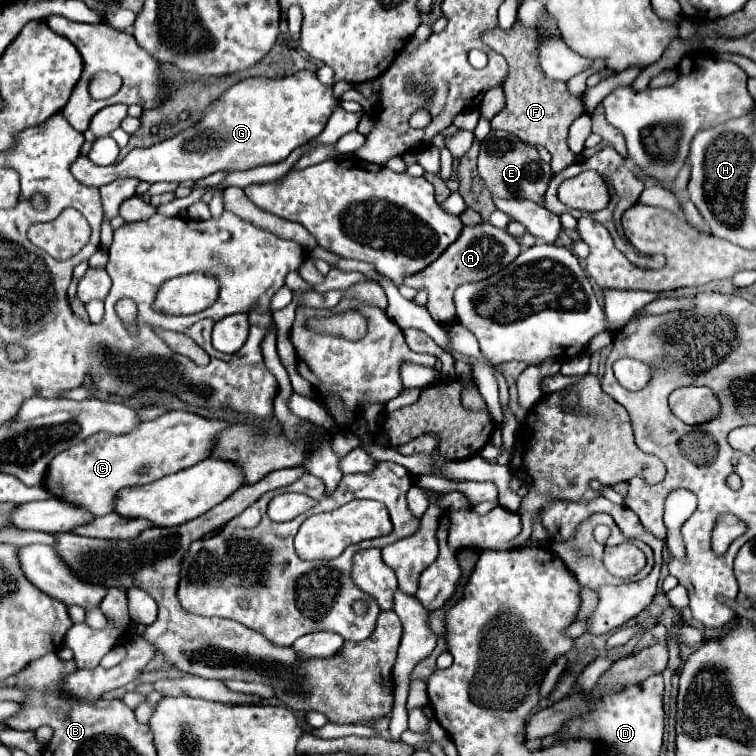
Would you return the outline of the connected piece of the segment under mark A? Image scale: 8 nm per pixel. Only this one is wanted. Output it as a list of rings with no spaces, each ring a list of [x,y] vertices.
[[[482,221],[478,225],[468,225],[462,229],[460,237],[432,263],[432,267],[426,267],[420,271],[420,275],[410,275],[404,285],[414,287],[416,291],[426,289],[428,303],[426,309],[430,311],[432,319],[438,325],[450,325],[456,319],[456,305],[454,305],[454,291],[462,283],[474,283],[480,279],[488,279],[490,275],[498,273],[502,267],[512,263],[520,255],[522,247],[516,237],[512,237],[506,229],[498,229],[488,221]]]

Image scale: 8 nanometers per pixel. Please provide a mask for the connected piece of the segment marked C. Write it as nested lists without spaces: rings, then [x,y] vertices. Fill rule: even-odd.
[[[168,411],[152,421],[136,425],[124,435],[100,431],[64,449],[50,461],[44,473],[44,489],[66,503],[90,511],[94,517],[108,515],[116,491],[152,483],[204,461],[210,455],[214,437],[224,427],[228,427],[224,421],[204,419],[186,411]]]

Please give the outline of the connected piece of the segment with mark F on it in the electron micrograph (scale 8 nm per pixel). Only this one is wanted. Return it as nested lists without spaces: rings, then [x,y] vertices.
[[[516,19],[510,31],[494,27],[490,31],[484,31],[482,39],[490,49],[504,55],[510,67],[510,75],[502,85],[506,93],[506,107],[492,117],[492,129],[502,129],[526,143],[538,143],[546,147],[552,155],[550,162],[552,173],[556,175],[564,167],[576,161],[576,155],[568,148],[566,139],[568,139],[568,127],[572,125],[572,121],[584,113],[584,103],[582,103],[582,97],[576,97],[568,91],[564,81],[552,81],[544,75],[538,63],[538,47],[542,43],[540,41],[542,33],[544,31],[540,31],[540,27],[536,31],[536,27],[524,27]]]

